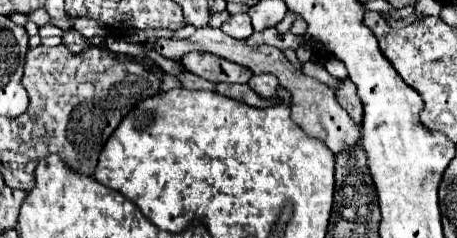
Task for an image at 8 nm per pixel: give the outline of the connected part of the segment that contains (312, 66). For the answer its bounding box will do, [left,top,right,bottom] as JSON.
[302,61,336,89]

